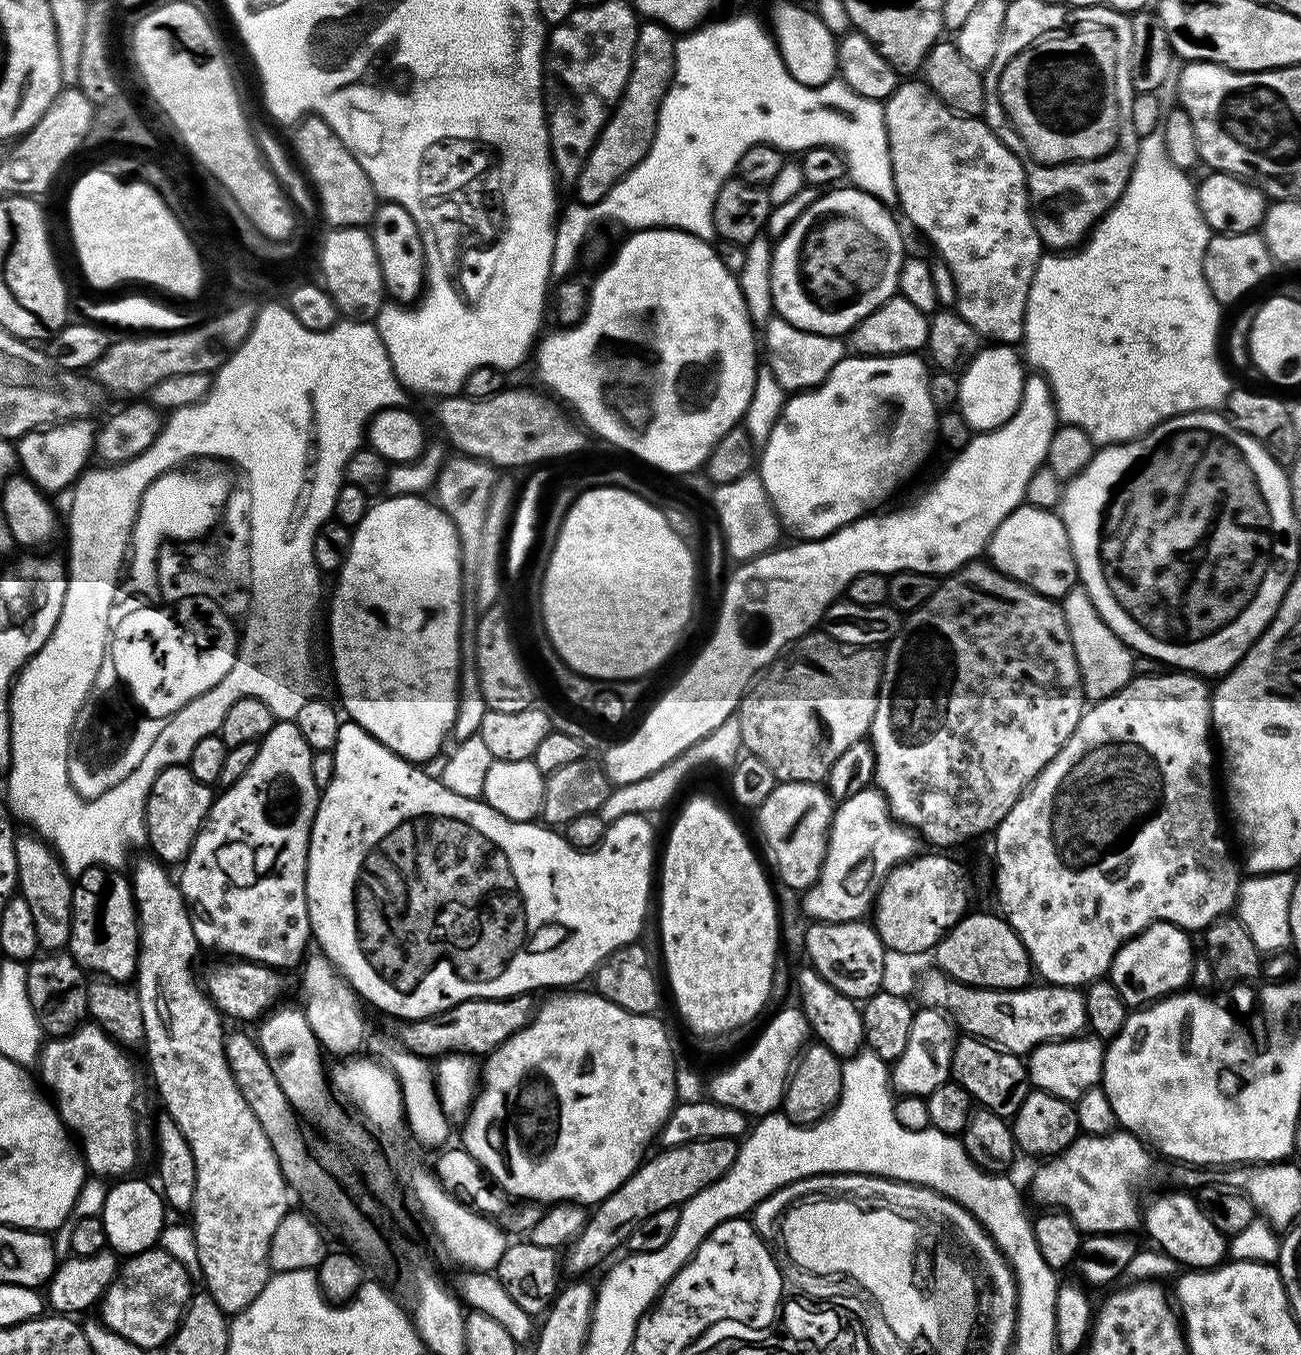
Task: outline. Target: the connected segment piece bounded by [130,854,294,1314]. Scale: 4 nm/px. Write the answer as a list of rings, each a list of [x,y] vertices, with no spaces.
[[[145,854],[133,866],[132,872],[130,871],[132,899],[136,901],[136,910],[140,922],[140,953],[138,954],[138,962],[136,963],[134,987],[137,992],[138,1001],[142,1006],[142,1022],[145,1024],[145,1036],[142,1044],[144,1048],[148,1047],[148,1068],[152,1071],[152,1080],[156,1083],[157,1090],[160,1091],[160,1100],[164,1103],[163,1111],[171,1116],[172,1121],[180,1127],[182,1134],[186,1138],[186,1142],[190,1146],[190,1150],[194,1154],[196,1193],[193,1196],[191,1211],[193,1213],[196,1212],[194,1231],[198,1246],[198,1268],[199,1271],[204,1271],[204,1280],[208,1283],[208,1288],[206,1288],[207,1295],[211,1296],[214,1303],[220,1307],[221,1312],[235,1314],[241,1312],[246,1306],[250,1306],[250,1302],[254,1302],[254,1298],[258,1298],[258,1294],[262,1294],[264,1285],[268,1282],[270,1275],[270,1269],[268,1269],[270,1267],[268,1258],[270,1242],[274,1238],[274,1230],[278,1230],[278,1222],[282,1222],[282,1218],[286,1218],[286,1214],[293,1211],[294,1193],[289,1184],[284,1180],[284,1175],[280,1169],[278,1158],[272,1149],[270,1138],[264,1133],[264,1127],[261,1126],[260,1119],[255,1116],[254,1110],[248,1104],[247,1099],[243,1097],[242,1090],[236,1085],[234,1074],[231,1073],[225,1052],[226,1031],[224,1032],[225,1021],[222,1019],[222,1013],[219,1012],[207,992],[204,991],[197,973],[196,976],[192,973],[192,959],[195,958],[196,952],[198,953],[198,945],[196,935],[194,934],[190,909],[184,896],[180,893],[177,881],[173,877],[171,880],[168,877],[167,871],[169,872],[169,869],[151,854]]]

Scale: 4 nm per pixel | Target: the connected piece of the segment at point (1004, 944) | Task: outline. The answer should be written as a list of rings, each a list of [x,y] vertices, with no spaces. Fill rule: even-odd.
[[[976,912],[965,915],[953,928],[936,944],[934,957],[935,967],[946,973],[950,979],[968,984],[972,988],[1022,988],[1033,979],[1034,969],[1032,959],[1028,951],[1024,949],[1024,943],[1018,938],[1018,934],[1005,921],[1003,915],[991,916],[988,912]]]

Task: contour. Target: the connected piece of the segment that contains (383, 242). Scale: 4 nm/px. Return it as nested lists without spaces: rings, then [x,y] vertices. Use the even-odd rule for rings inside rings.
[[[384,202],[376,209],[370,225],[372,240],[376,245],[377,262],[384,280],[384,292],[393,301],[408,306],[421,295],[425,287],[424,278],[424,243],[420,237],[420,225],[410,218],[410,214],[401,204]]]

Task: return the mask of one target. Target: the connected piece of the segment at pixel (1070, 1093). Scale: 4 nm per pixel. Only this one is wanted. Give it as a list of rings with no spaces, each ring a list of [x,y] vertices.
[[[1077,1034],[1071,1038],[1054,1039],[1037,1045],[1026,1060],[1031,1087],[1063,1100],[1079,1100],[1087,1088],[1095,1088],[1101,1083],[1105,1047],[1105,1041],[1091,1034]]]

